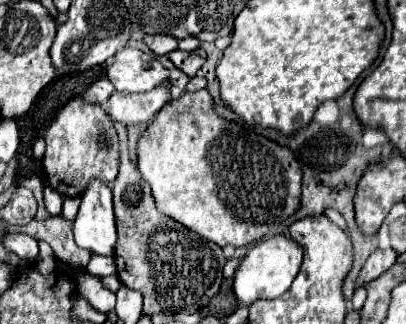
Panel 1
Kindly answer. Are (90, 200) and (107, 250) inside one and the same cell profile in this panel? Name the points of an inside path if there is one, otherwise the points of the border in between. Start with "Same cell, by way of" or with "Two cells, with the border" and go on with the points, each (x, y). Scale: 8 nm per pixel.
Same cell, by way of (91, 224)

